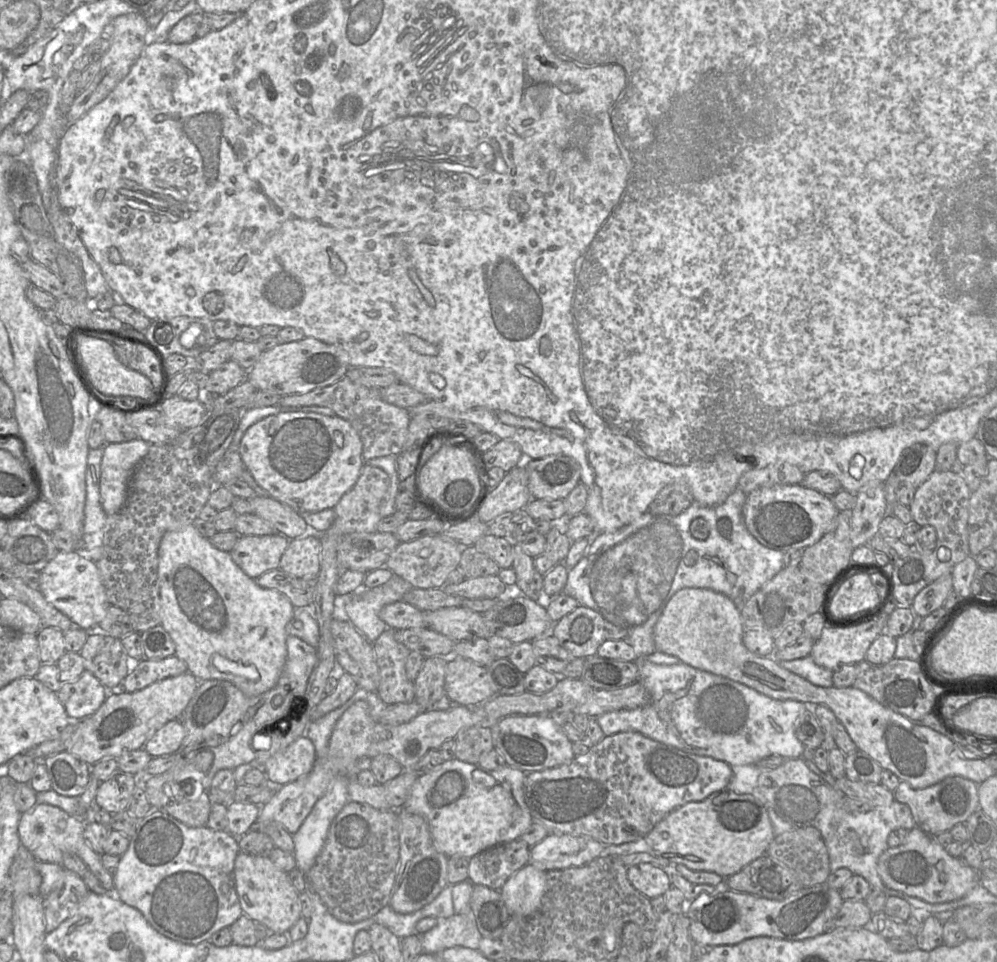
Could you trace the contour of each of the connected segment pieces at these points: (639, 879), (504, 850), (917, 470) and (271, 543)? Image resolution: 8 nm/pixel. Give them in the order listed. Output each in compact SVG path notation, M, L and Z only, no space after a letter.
M639 863L629 866L627 876L631 884L649 899L662 896L672 882L667 873L650 863Z
M516 839L482 851L469 859L469 881L500 890L515 872L529 864L530 848Z
M915 444L903 451L892 472L902 485L919 487L935 470L936 451L925 444Z
M278 532L261 536L240 536L229 553L245 574L256 579L267 571L279 568L289 541Z

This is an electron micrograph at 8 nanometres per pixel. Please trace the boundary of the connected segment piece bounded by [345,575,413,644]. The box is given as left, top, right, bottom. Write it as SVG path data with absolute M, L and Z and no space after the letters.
M393 575L393 577L385 584L379 586L379 587L376 587L376 588L373 588L373 589L366 589L365 587L362 587L360 588L359 590L357 591L354 591L352 594L346 594L346 595L351 595L350 599L347 601L346 605L345 605L345 611L349 617L349 621L350 623L369 641L371 642L372 644L374 643L374 641L388 628L388 626L386 625L385 622L383 622L380 617L379 617L379 612L381 611L381 609L388 605L388 604L391 604L391 603L394 603L394 602L397 602L397 601L401 601L404 597L404 595L409 591L411 590L413 587L411 586L410 583L408 583L407 581L405 581L404 579L402 579L401 577L397 576L397 575Z

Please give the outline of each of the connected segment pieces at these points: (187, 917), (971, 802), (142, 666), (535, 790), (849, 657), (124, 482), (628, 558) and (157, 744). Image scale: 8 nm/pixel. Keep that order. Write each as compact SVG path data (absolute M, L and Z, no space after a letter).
M153 809L137 820L136 831L129 839L129 847L113 874L114 894L139 910L155 930L173 940L197 945L208 941L220 929L230 927L243 915L234 881L234 863L240 852L238 837L227 830L189 827L164 809Z
M948 776L925 788L914 788L900 781L894 790L896 801L909 806L916 827L929 835L936 835L950 829L957 823L964 823L979 809L978 784L961 776Z
M175 655L160 659L142 659L132 664L132 669L121 682L123 692L135 692L156 681L178 676L188 671L186 663Z
M627 731L604 736L586 754L575 756L566 764L526 773L524 796L533 822L544 825L549 834L587 836L604 845L620 845L644 839L673 810L726 789L732 777L732 766L724 761L689 753L639 732Z
M877 617L867 623L850 628L831 628L825 625L814 642L810 656L814 662L832 672L844 665L865 660L871 643L883 633Z
M136 438L122 443L107 443L103 449L100 465L100 496L105 513L110 516L120 511L127 499L131 476L140 461L147 455L150 443Z
M736 487L723 503L712 507L715 508L714 513L717 513L715 516L717 520L727 518L731 522L729 538L720 534L717 522L709 541L700 541L692 536L690 532L692 521L703 517L703 511L698 511L702 505L694 501L676 516L653 515L647 511L638 519L634 517L634 523L625 538L621 535L621 538L615 538L614 541L612 533L601 533L593 541L593 545L588 546L580 561L568 570L568 579L562 593L572 596L579 605L597 611L614 625L623 628L627 632L626 641L633 647L638 658L646 659L648 655L657 651L654 643L654 627L668 601L677 591L683 588L711 589L726 595L739 607L784 567L783 552L760 544L745 526L743 506L746 496Z
M174 719L157 730L143 749L152 757L168 756L178 751L185 735L186 731L181 721Z

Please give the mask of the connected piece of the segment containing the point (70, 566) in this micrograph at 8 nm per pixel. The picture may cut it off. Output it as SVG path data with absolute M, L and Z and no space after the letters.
M59 551L41 571L39 590L47 602L68 616L70 620L86 631L98 629L109 607L105 588L95 562L81 551Z

